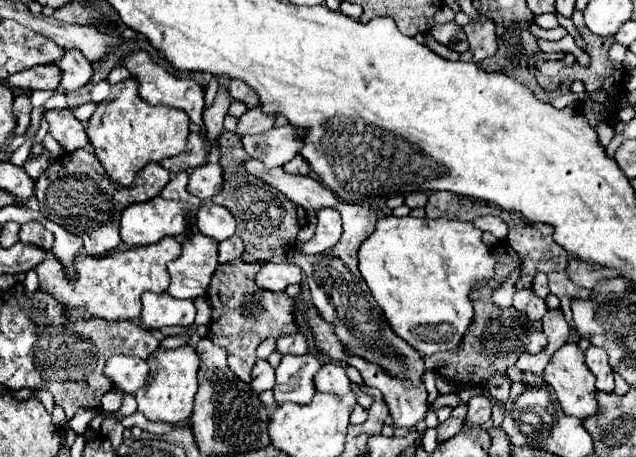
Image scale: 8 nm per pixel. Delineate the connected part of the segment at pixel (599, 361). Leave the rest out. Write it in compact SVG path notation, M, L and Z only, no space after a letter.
M589 347L585 351L585 365L597 377L599 391L613 391L613 369L607 363L607 353L601 347Z

